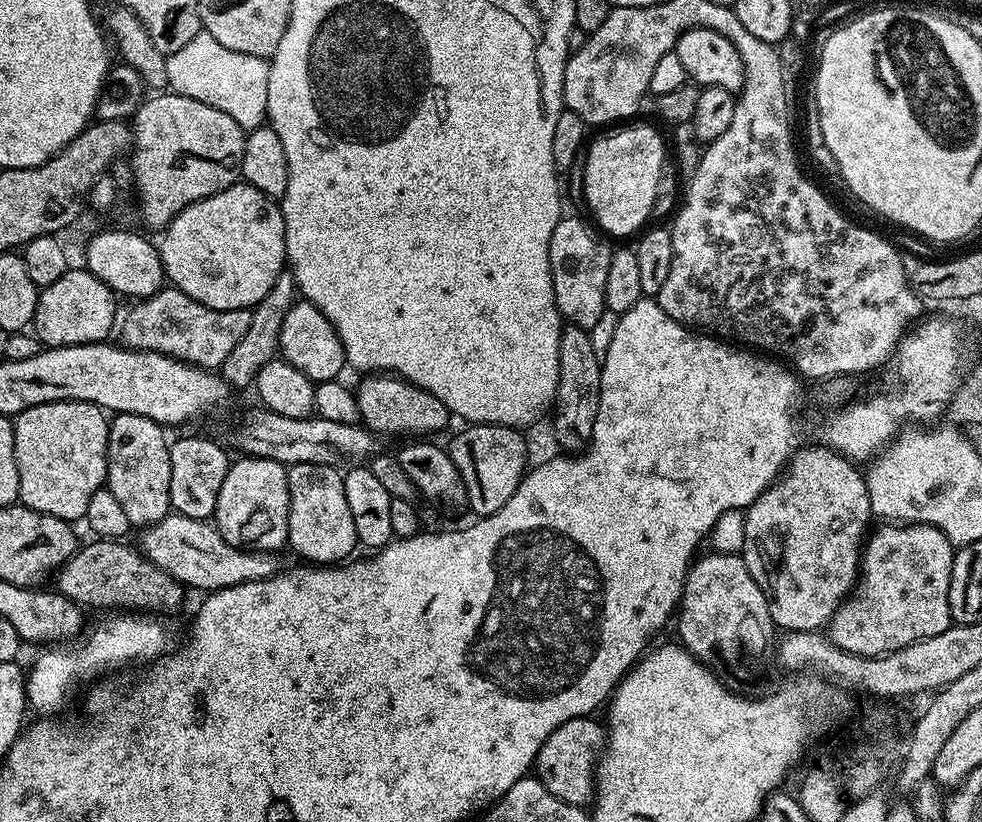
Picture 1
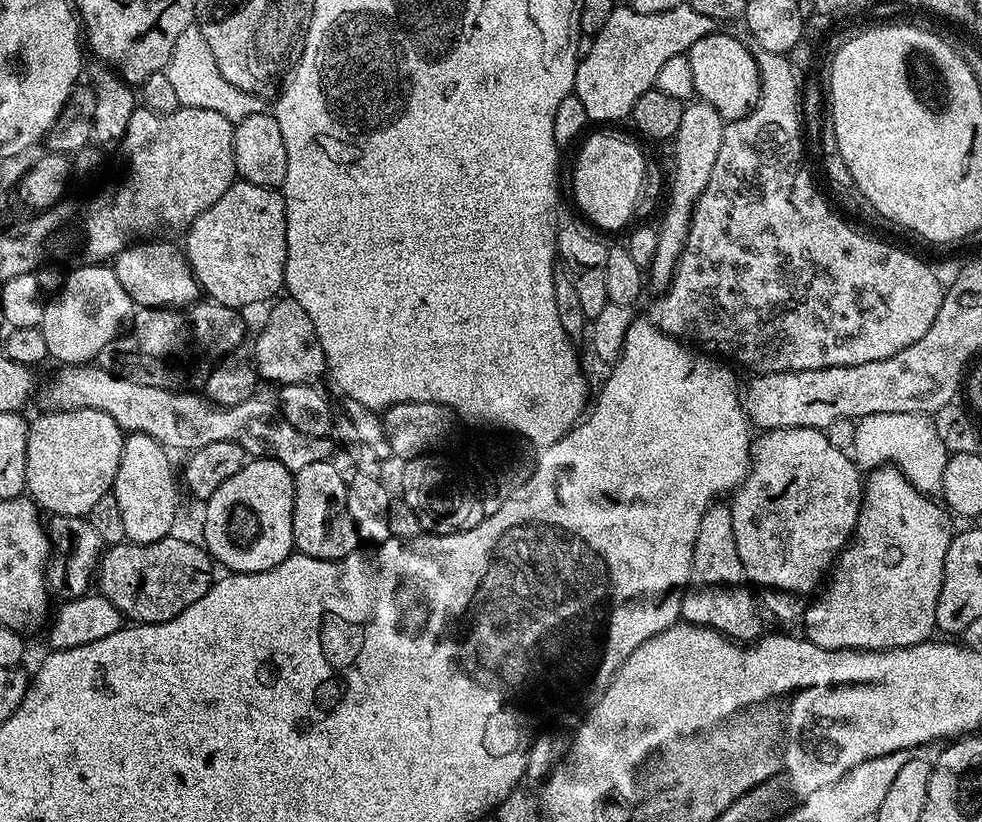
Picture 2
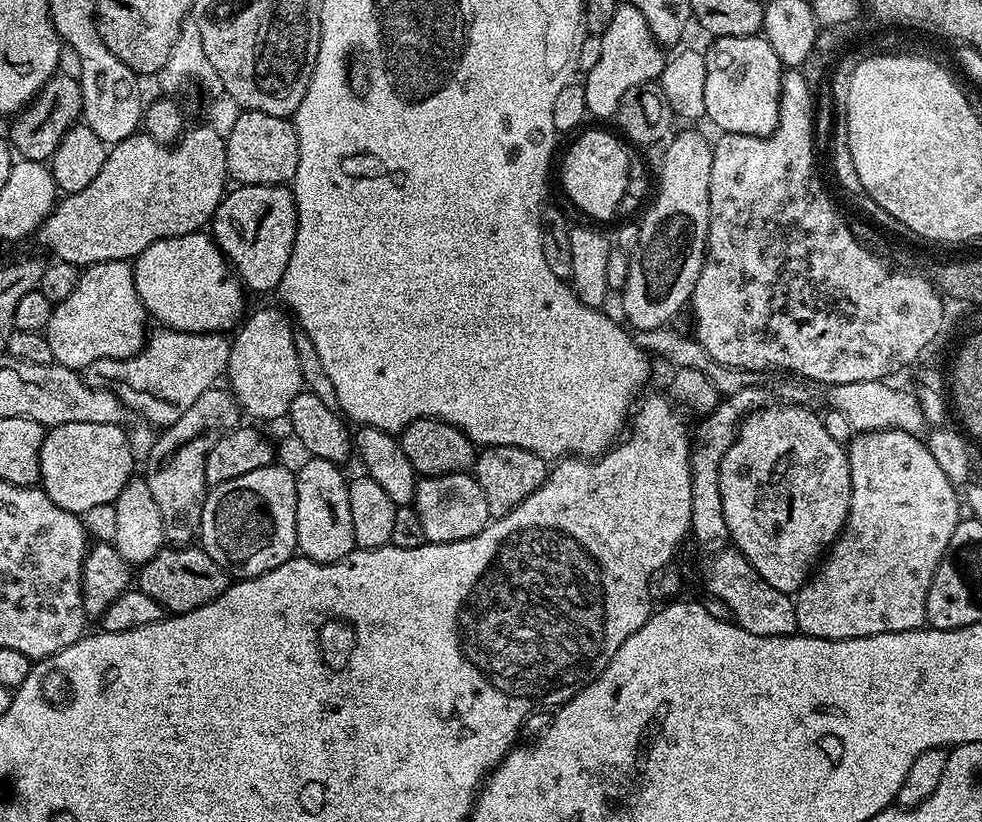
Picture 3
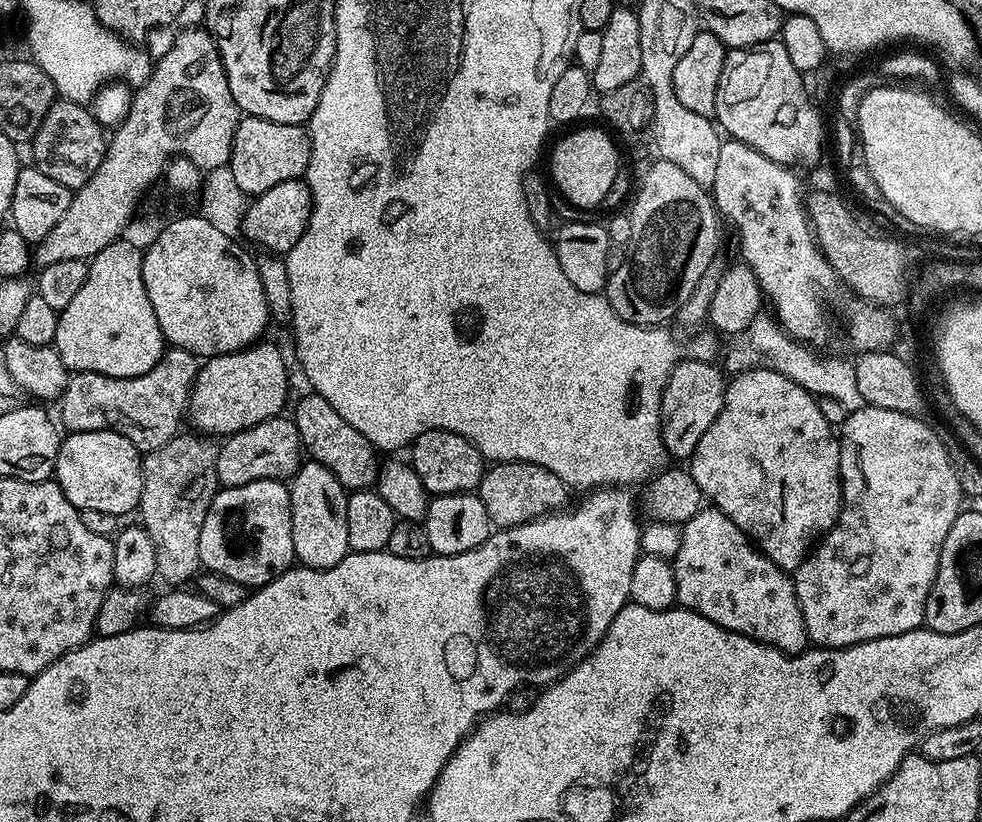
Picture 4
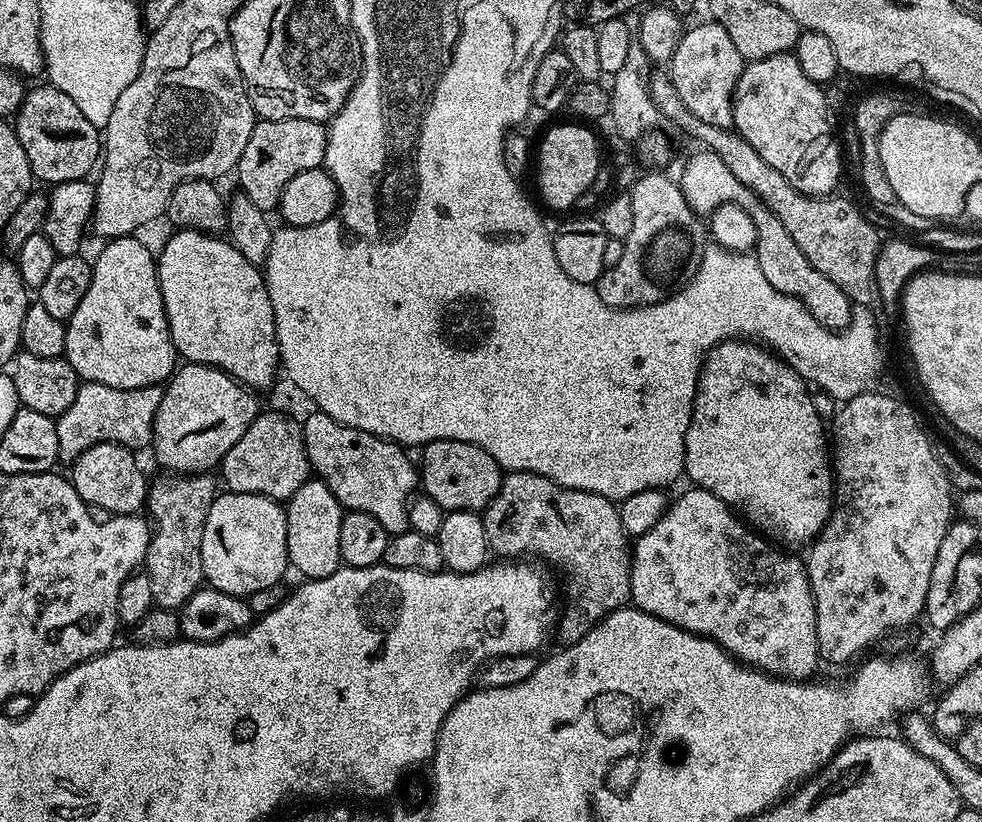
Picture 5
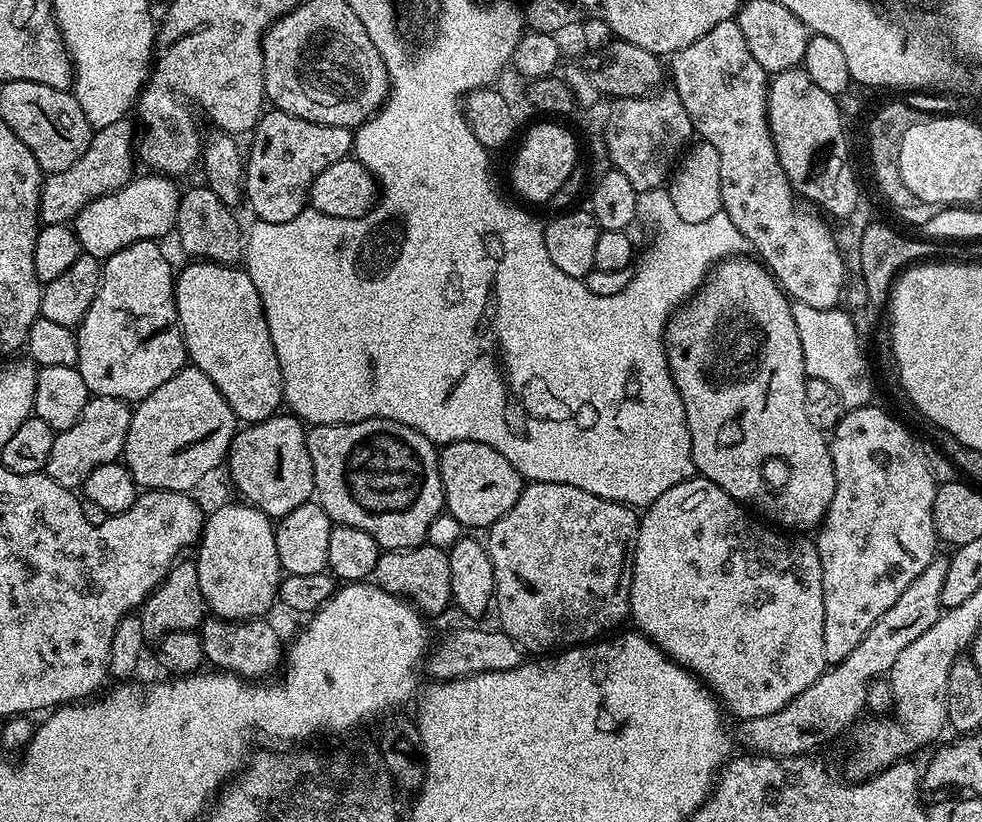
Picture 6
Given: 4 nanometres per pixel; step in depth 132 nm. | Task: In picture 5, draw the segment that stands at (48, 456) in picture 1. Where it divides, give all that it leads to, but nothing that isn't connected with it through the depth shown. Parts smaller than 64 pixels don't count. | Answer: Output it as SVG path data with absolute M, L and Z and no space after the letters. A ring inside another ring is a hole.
M99 444L90 446L86 454L71 461L70 479L74 490L78 490L85 504L102 506L110 510L113 516L131 516L145 507L148 499L149 481L144 481L144 472L136 461L137 453L120 444Z

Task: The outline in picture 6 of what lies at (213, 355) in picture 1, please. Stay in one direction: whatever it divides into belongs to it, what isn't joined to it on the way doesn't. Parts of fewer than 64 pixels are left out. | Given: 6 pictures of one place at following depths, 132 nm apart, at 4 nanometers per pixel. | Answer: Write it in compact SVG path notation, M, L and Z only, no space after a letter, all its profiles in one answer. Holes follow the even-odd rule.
M92 396L82 406L82 414L78 414L78 422L70 426L70 430L56 433L54 446L50 446L50 462L46 462L44 472L58 486L79 489L90 478L90 470L98 470L103 464L117 463L124 455L126 430L130 430L130 418L133 405L127 400L110 398L109 396Z

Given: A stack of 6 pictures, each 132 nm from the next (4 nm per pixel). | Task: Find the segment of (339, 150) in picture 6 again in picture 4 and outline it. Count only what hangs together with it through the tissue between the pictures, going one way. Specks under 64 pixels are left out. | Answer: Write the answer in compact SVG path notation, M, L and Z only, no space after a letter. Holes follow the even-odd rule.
M244 116L236 127L232 143L232 157L228 167L234 172L239 189L248 198L261 196L278 182L301 179L308 171L312 137L299 124L279 124L257 116Z

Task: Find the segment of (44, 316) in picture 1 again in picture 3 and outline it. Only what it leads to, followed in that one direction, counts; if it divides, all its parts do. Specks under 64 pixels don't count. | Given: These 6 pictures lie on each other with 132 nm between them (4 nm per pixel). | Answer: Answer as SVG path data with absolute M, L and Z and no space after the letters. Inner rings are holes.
M111 260L101 264L87 265L81 271L74 294L52 309L50 322L44 328L44 337L50 342L50 354L55 363L82 370L98 358L118 358L125 360L140 353L146 339L144 303L138 298L138 290L132 273L133 265L126 260Z

